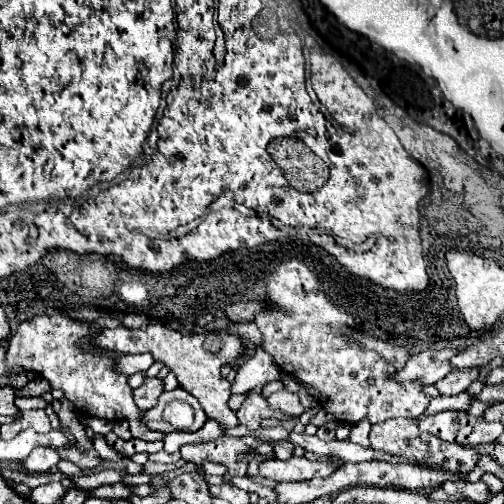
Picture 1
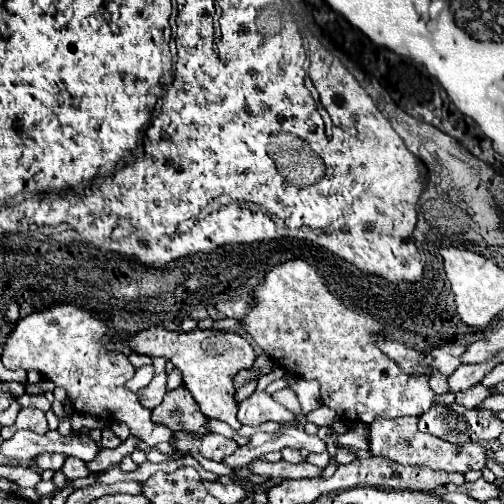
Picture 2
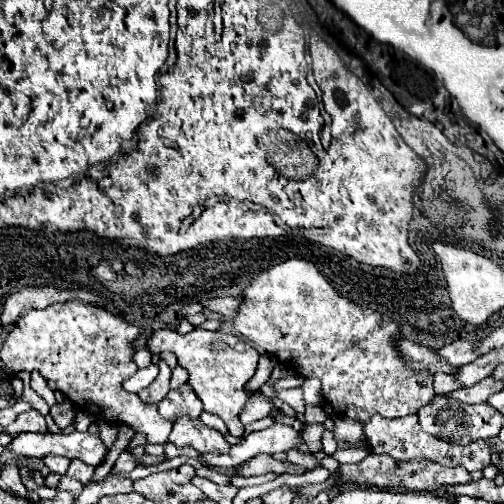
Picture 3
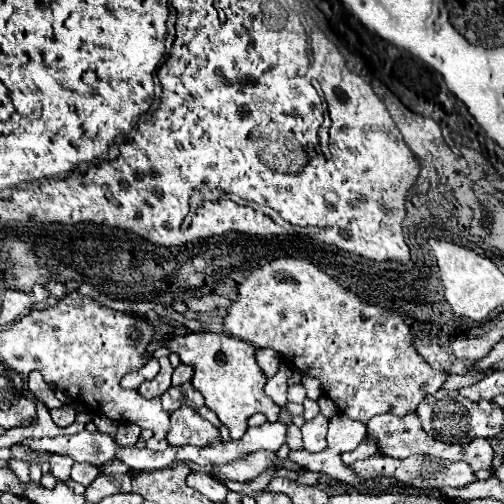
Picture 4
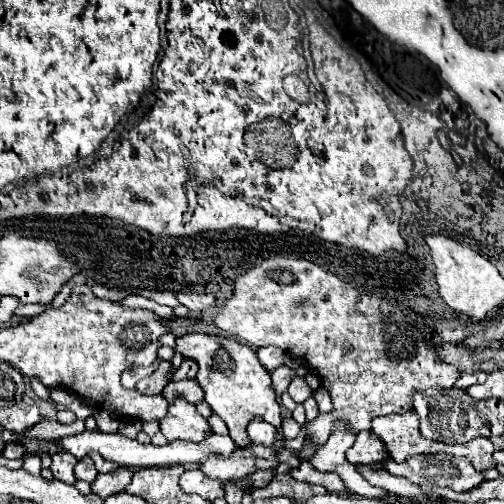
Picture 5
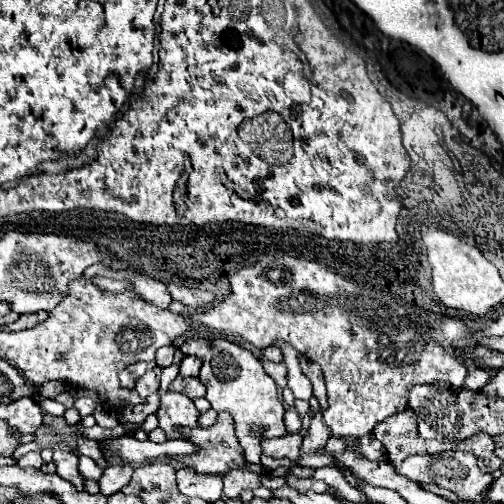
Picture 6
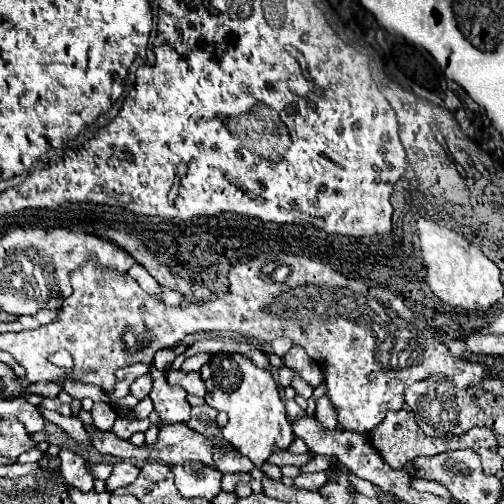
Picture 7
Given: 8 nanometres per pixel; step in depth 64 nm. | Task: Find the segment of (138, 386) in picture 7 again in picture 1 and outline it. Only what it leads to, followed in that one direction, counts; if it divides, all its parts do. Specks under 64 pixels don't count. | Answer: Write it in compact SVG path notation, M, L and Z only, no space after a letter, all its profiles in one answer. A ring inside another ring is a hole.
M148 378L140 388L134 390L134 400L142 410L156 406L158 396L164 392L164 382L160 378Z

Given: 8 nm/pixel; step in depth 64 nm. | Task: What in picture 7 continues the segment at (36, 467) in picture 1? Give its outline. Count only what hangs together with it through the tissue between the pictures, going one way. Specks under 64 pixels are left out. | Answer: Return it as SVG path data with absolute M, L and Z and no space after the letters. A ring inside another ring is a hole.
M62 448L58 456L62 460L60 472L64 474L66 482L76 486L80 492L92 492L94 490L94 476L88 472L86 460L70 448Z

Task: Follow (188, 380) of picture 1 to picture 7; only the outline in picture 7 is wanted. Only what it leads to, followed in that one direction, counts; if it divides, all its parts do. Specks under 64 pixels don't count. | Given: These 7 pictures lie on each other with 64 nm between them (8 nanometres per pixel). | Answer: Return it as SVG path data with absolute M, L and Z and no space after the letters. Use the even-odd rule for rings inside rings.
M214 354L212 360L204 364L200 374L208 388L204 396L206 404L214 410L222 410L228 414L228 424L222 430L224 440L232 442L244 456L248 456L254 462L254 466L262 468L264 474L268 474L274 480L280 480L280 468L268 464L268 458L276 452L288 450L296 436L286 416L284 402L280 400L278 384L272 378L270 370L258 368L250 358L242 354Z

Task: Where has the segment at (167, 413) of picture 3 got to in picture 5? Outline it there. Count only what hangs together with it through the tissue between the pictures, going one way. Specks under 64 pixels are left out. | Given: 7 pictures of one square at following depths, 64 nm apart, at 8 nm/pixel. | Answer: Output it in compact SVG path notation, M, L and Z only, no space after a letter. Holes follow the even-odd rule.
M192 378L192 380L182 380L182 382L170 382L168 388L164 388L162 396L166 400L174 400L176 396L180 396L192 404L198 404L204 398L204 392L202 392L200 384Z

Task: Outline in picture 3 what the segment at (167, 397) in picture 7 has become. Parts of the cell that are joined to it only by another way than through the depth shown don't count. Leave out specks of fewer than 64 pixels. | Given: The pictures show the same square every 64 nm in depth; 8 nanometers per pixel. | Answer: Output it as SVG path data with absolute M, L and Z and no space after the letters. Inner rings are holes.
M178 416L174 420L174 428L168 436L168 442L178 448L190 446L198 452L228 452L230 444L222 438L222 434L214 428L208 428L200 418Z

